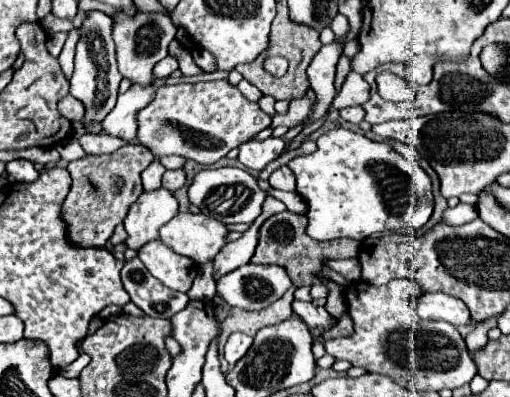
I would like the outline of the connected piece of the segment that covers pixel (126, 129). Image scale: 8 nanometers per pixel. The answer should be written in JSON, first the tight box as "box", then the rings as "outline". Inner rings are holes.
{"box":[105,77,165,139],"outline":[[[155,77],[149,85],[133,83],[127,93],[121,93],[117,99],[117,107],[105,119],[105,133],[121,139],[135,139],[137,135],[137,113],[153,101],[159,87],[165,85],[165,79]]]}

